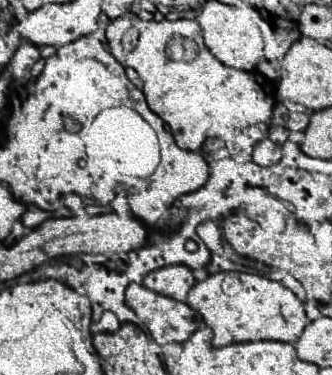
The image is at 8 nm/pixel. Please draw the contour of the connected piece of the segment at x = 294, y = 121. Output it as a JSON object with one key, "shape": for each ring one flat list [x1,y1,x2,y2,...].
{"shape":[[292,112,290,118,284,122,284,126,286,126,288,130,298,130,298,132,302,132,302,130,308,126,308,114,304,114,304,112]]}

